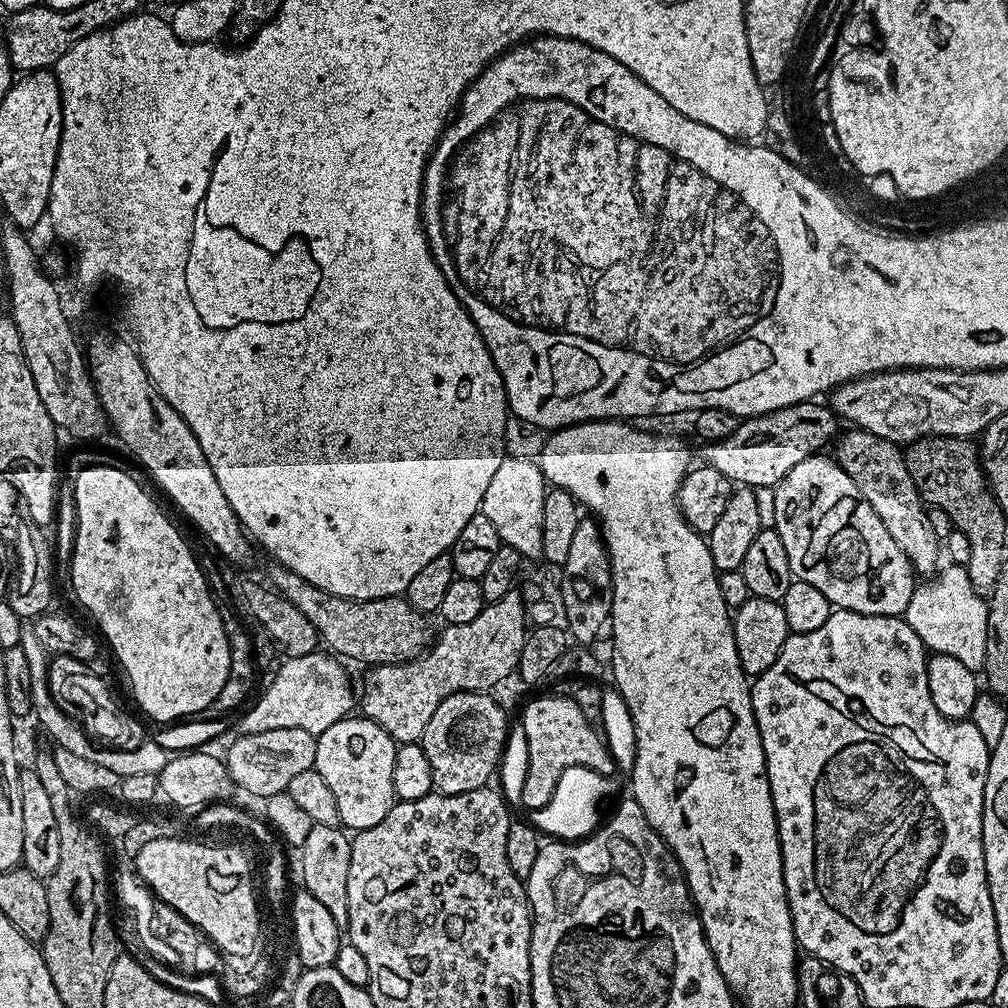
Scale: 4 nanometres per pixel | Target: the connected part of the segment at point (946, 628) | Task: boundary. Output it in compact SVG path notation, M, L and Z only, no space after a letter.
M953 563L947 567L941 567L927 583L920 582L913 587L910 606L906 606L903 619L907 620L914 634L918 634L925 649L950 654L950 658L958 658L958 662L979 673L986 658L988 606L985 597L974 590L967 567Z

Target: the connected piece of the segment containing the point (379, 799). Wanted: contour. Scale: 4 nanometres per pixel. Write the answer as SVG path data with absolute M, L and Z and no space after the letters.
M347 716L317 735L314 768L334 791L341 825L357 832L382 822L396 802L393 772L398 746L380 724L365 716L354 717Z

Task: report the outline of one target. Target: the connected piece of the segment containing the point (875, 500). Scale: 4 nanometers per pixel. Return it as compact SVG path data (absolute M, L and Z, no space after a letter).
M853 427L848 431L852 432L846 433L844 437L841 435L835 441L836 463L842 470L846 470L846 474L850 474L850 478L854 478L854 486L858 486L862 498L874 506L874 514L882 518L882 526L890 530L890 538L902 546L912 563L913 573L920 578L931 577L941 563L940 556L942 560L942 540L930 526L928 508L920 498L914 478L910 478L901 445L886 438L878 438L878 434L870 434L862 428Z

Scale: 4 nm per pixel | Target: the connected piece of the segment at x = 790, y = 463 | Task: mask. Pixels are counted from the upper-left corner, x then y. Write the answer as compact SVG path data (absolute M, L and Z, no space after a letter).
M805 402L791 404L761 416L750 416L737 423L730 438L714 440L703 445L707 467L721 472L736 486L747 486L753 490L760 487L775 488L798 462L817 455L833 443L837 435L838 417L827 403Z

